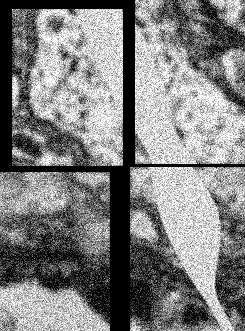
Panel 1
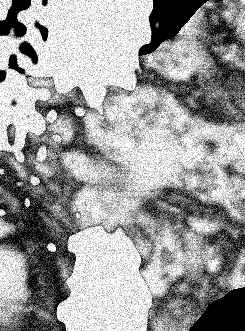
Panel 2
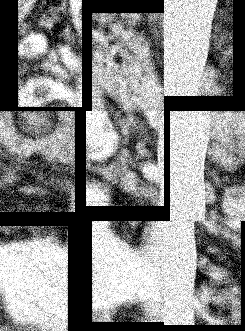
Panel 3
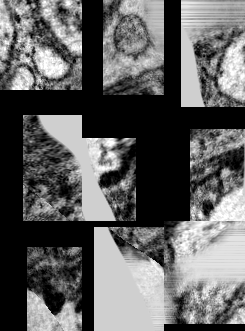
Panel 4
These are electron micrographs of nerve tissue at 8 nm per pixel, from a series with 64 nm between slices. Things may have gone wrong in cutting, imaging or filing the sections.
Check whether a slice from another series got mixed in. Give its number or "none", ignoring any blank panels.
none

